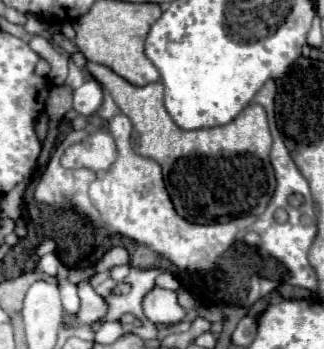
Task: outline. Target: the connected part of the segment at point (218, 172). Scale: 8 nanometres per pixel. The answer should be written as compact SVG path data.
M86 62L86 70L108 90L108 94L114 98L118 108L124 116L132 122L132 146L136 148L136 154L148 156L156 160L164 174L164 184L168 188L170 200L178 212L178 216L184 216L184 220L194 224L216 224L216 222L230 222L234 218L246 216L246 214L262 214L274 194L276 178L274 170L270 166L270 130L266 122L266 112L260 104L250 104L232 120L232 124L220 126L220 128L206 128L206 130L180 130L176 128L174 120L164 110L164 86L160 82L148 84L144 88L128 84L124 78L114 74L110 68L94 62Z

